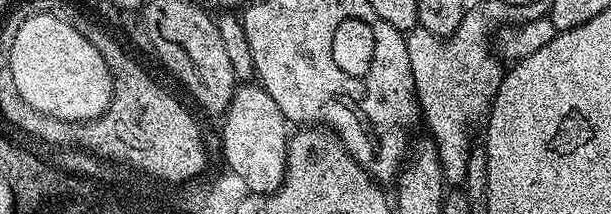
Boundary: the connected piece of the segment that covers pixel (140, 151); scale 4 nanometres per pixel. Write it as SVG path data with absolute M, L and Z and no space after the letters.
M86 16L81 22L76 23L77 31L95 48L99 48L99 56L107 64L111 76L117 74L117 102L109 102L108 108L104 111L101 123L90 127L89 132L73 132L73 138L80 139L97 151L104 151L104 154L120 156L125 158L127 164L135 169L143 170L145 173L155 175L159 180L181 180L186 175L193 174L198 168L206 168L205 152L207 144L199 143L198 139L203 135L203 130L197 127L193 114L173 94L168 94L127 51L121 50L121 46L112 38L110 31L101 24L97 18Z

